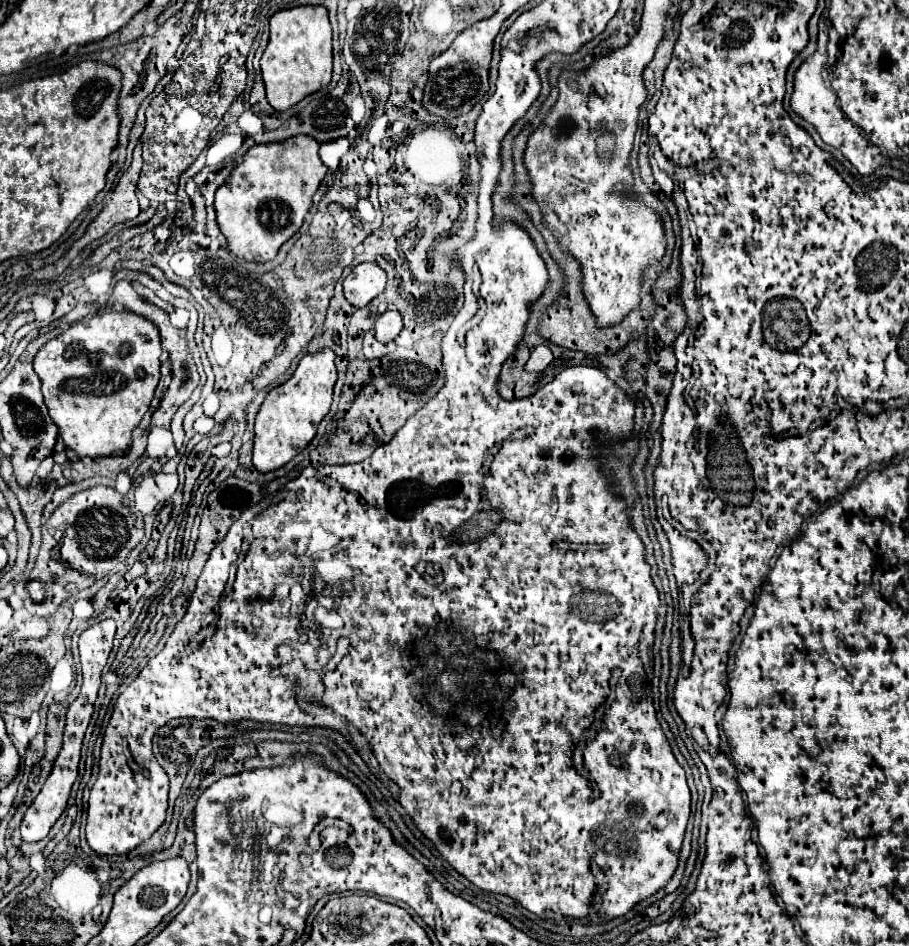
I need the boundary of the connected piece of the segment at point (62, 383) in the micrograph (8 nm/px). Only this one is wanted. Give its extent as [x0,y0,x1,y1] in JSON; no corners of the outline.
[33,311,161,457]

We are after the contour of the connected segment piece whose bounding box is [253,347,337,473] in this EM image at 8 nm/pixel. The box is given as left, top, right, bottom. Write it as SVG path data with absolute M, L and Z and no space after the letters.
M325 347L317 353L307 353L295 373L289 381L285 381L279 387L273 387L257 417L255 417L255 445L253 445L253 465L257 471L267 473L283 467L287 461L291 461L299 451L303 451L309 441L317 433L317 425L327 415L331 407L331 395L333 385L337 381L337 369L335 369L335 353Z

